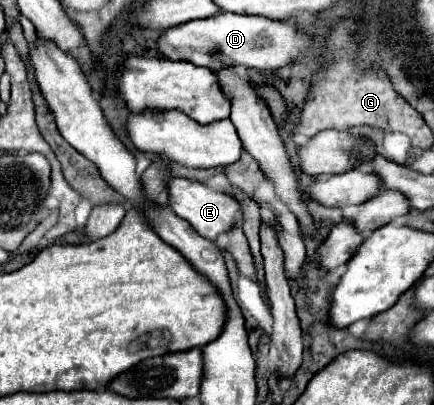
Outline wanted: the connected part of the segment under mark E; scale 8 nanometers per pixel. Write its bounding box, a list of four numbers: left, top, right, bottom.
[167,176,239,240]

